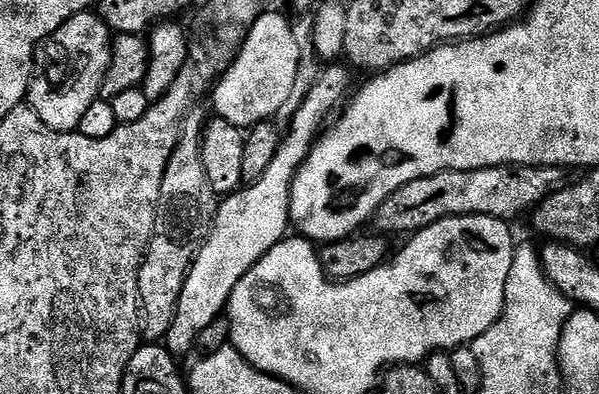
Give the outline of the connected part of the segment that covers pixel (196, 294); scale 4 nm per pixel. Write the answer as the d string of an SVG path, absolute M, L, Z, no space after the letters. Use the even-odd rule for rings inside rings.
M342 65L323 66L316 85L312 85L300 109L292 117L290 127L283 134L280 149L276 157L272 157L272 165L268 165L268 173L264 173L260 181L245 184L219 202L214 224L210 226L208 237L202 242L198 256L190 266L184 289L180 293L180 301L176 305L174 320L164 340L164 346L171 355L183 357L182 355L191 354L195 350L197 334L227 310L230 295L238 282L254 268L260 257L264 257L264 253L268 253L277 243L287 238L288 228L291 226L292 181L298 167L308 157L328 120L343 106L344 100L352 91L349 75L351 72L345 66L338 66Z

